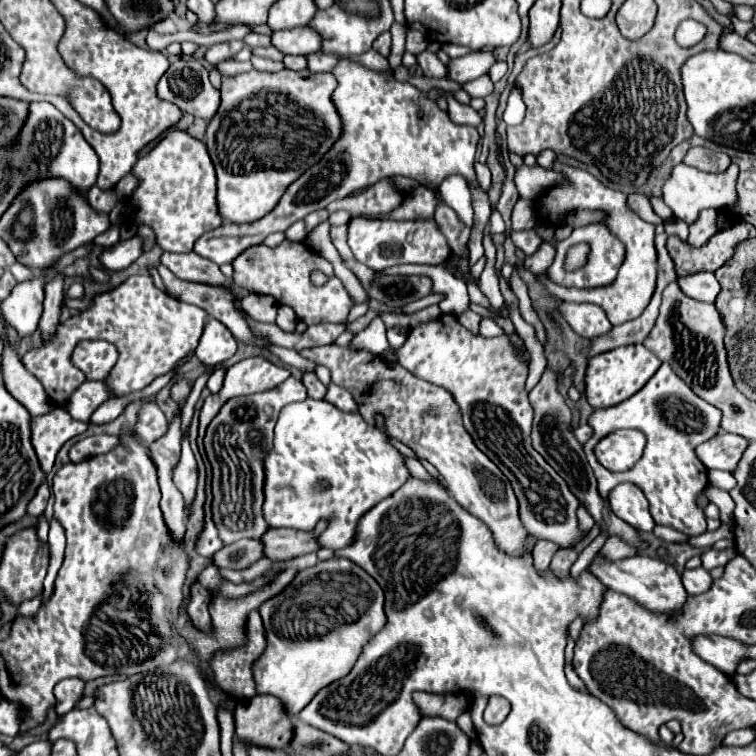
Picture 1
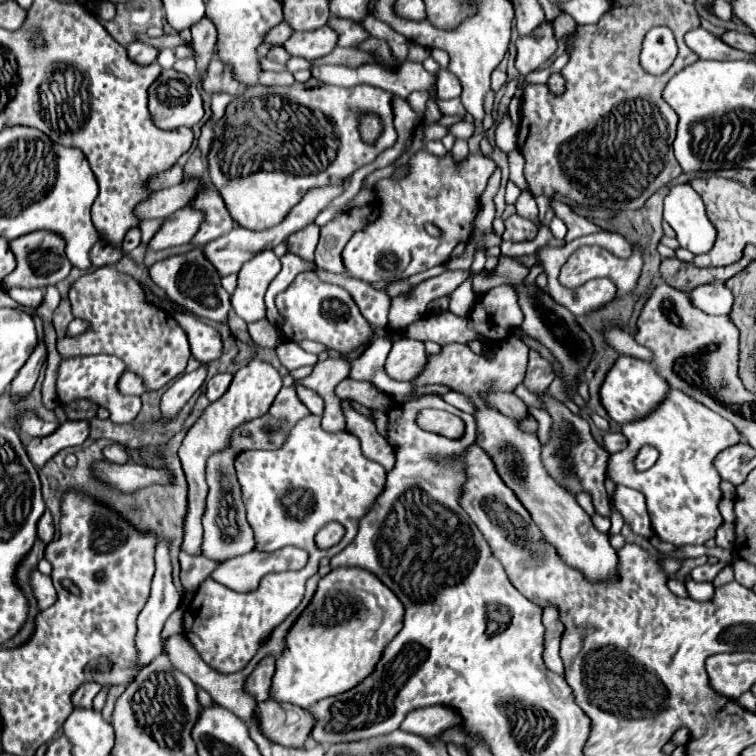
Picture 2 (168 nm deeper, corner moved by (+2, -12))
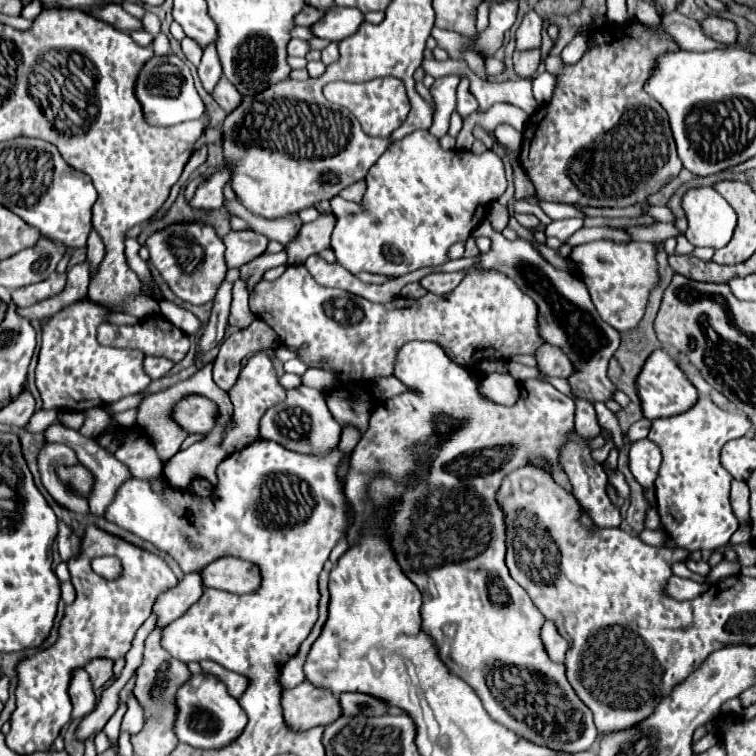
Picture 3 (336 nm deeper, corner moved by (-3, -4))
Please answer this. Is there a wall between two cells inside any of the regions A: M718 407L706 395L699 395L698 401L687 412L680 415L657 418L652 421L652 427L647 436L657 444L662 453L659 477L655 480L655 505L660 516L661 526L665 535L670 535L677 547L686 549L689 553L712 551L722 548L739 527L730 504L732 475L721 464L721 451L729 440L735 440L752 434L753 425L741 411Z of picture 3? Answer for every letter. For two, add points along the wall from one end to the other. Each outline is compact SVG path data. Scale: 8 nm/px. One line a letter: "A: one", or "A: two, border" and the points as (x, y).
A: one

